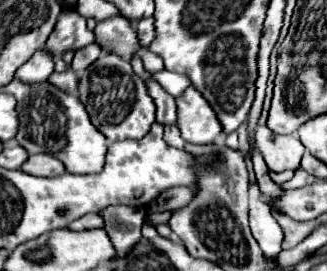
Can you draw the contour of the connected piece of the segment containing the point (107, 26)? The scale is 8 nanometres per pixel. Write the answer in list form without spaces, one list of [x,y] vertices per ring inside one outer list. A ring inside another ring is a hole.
[[[113,16],[103,22],[97,22],[95,42],[101,46],[103,52],[117,54],[127,60],[131,60],[135,54],[141,54],[145,50],[145,46],[141,46],[137,38],[135,26],[123,16]]]

